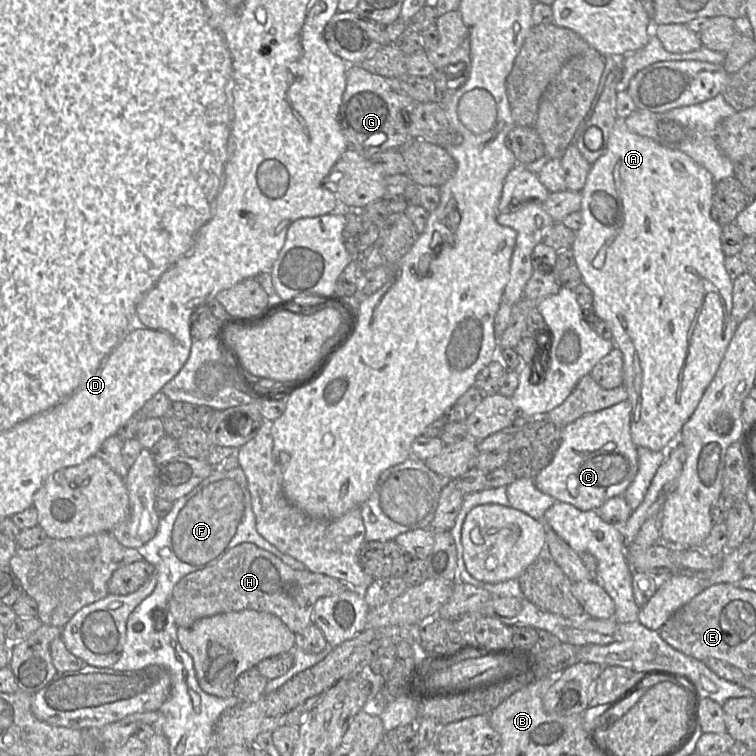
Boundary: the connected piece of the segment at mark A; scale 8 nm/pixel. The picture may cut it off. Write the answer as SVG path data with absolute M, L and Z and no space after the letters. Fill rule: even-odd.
M617 122L610 132L605 153L592 167L581 190L582 225L575 233L571 250L584 283L593 294L592 309L606 322L613 334L614 348L623 354L623 385L632 404L630 431L633 443L637 447L646 447L653 451L667 451L677 440L683 425L697 408L705 390L713 380L736 326L732 317L733 281L725 268L725 258L721 247L721 229L711 217L714 178L703 166L677 148L669 147L660 141L641 136L630 131L624 122Z

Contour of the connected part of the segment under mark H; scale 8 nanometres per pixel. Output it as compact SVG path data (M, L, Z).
M241 543L231 548L216 564L181 578L170 594L167 611L177 627L189 627L195 621L226 612L245 609L266 612L278 617L294 634L312 624L314 604L321 597L339 594L347 585L337 578L306 570L295 570L274 554L258 547L254 543Z

